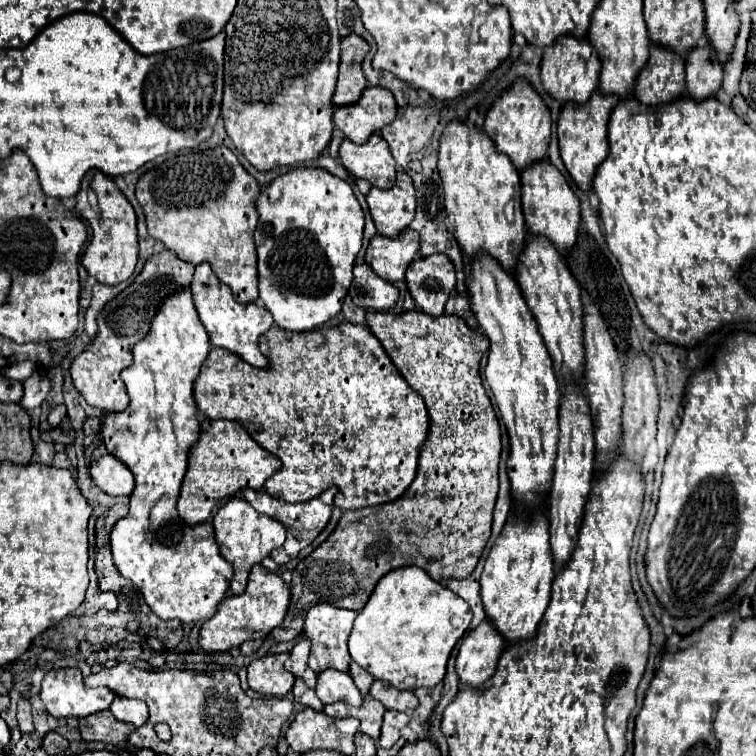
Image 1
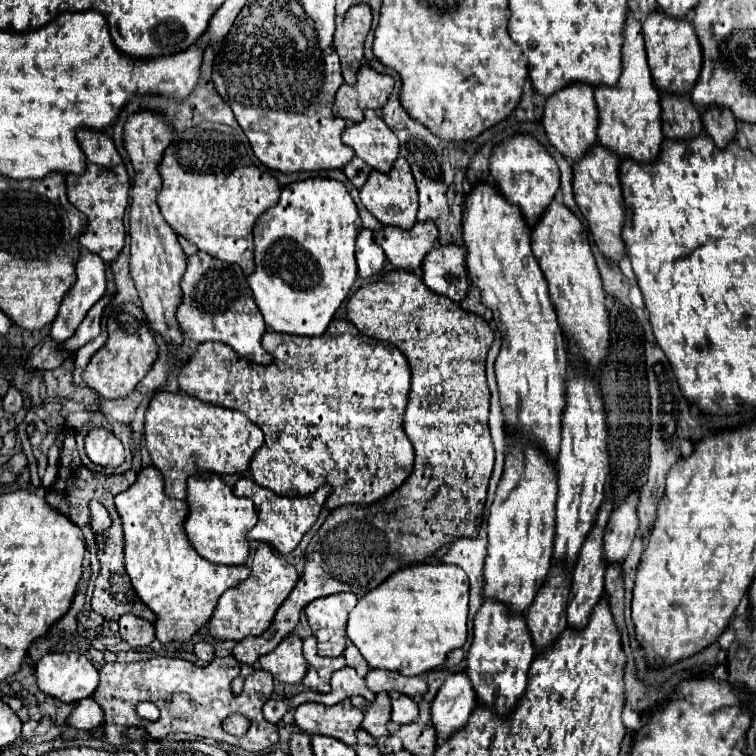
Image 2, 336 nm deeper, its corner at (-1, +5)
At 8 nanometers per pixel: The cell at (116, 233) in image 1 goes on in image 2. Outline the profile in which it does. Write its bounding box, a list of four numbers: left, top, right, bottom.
[66,131,130,263]

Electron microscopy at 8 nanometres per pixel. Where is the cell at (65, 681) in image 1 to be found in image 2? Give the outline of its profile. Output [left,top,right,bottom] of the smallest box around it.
[36,651,98,703]

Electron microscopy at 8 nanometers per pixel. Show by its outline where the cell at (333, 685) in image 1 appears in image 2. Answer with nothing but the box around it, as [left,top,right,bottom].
[320,667,376,705]

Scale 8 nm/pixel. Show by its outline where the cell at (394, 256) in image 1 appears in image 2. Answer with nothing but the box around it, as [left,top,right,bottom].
[374,221,438,271]

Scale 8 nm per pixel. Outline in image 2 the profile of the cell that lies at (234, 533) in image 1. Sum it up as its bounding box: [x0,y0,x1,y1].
[184,471,258,565]

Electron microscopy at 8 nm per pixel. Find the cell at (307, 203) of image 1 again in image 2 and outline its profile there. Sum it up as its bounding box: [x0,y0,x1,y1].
[248,177,358,337]

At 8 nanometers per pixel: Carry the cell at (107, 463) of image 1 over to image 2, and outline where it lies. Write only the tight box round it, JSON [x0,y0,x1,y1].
[84,427,126,467]

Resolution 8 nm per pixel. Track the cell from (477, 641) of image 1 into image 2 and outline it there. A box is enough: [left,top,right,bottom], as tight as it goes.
[430,673,476,741]

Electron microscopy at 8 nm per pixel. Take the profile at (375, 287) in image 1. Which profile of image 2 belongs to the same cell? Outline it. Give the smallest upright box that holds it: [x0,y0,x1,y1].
[356,229,384,277]

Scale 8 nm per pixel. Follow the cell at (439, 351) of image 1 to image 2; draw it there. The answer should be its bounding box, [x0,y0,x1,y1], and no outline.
[232,269,494,665]

